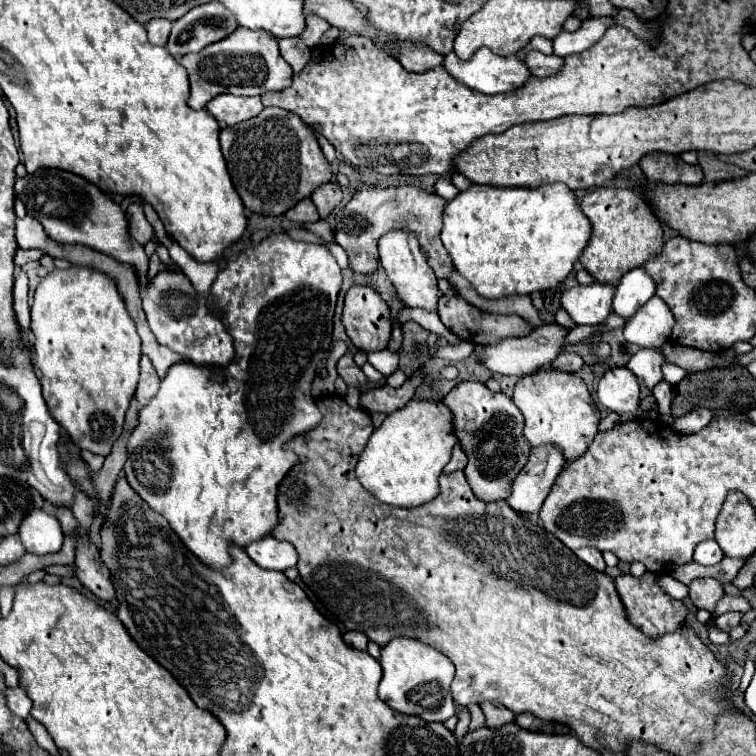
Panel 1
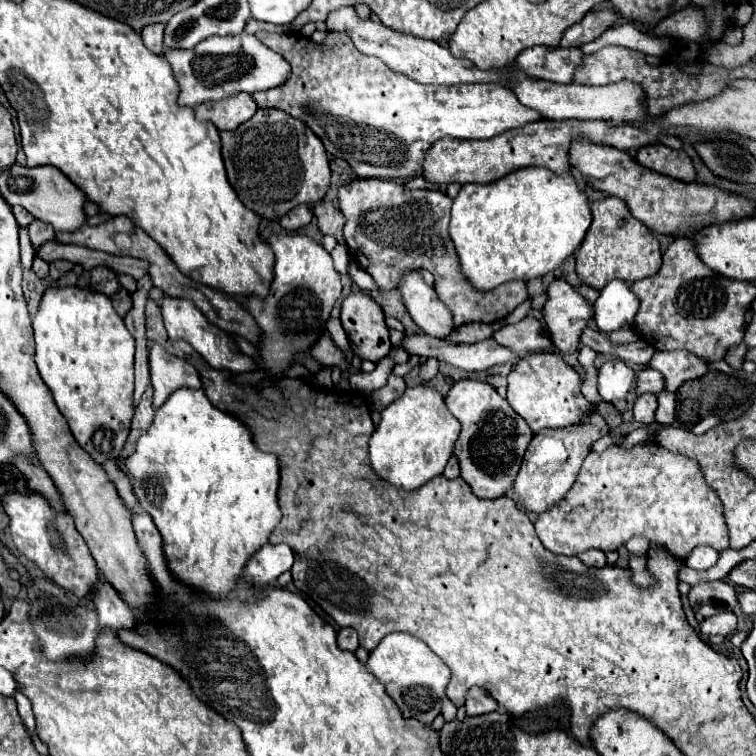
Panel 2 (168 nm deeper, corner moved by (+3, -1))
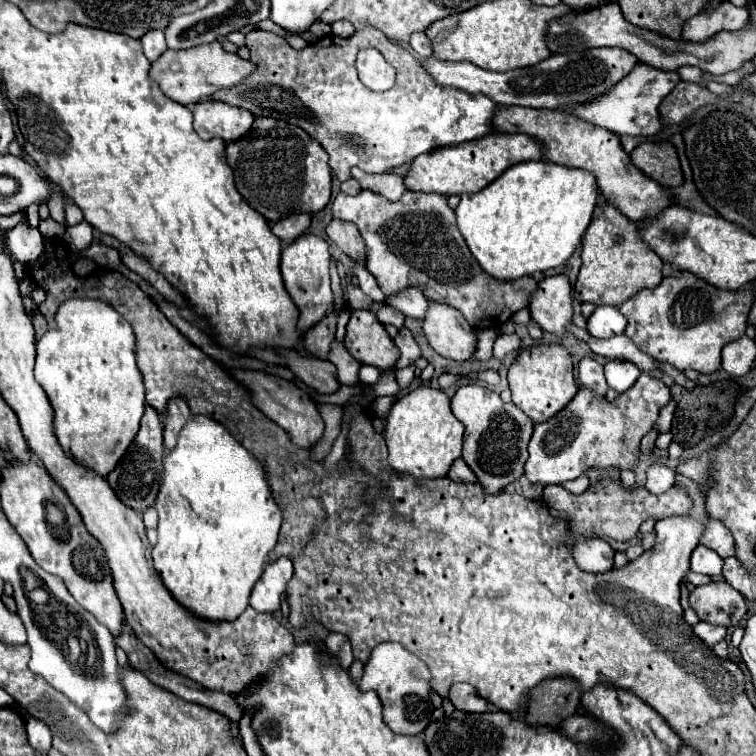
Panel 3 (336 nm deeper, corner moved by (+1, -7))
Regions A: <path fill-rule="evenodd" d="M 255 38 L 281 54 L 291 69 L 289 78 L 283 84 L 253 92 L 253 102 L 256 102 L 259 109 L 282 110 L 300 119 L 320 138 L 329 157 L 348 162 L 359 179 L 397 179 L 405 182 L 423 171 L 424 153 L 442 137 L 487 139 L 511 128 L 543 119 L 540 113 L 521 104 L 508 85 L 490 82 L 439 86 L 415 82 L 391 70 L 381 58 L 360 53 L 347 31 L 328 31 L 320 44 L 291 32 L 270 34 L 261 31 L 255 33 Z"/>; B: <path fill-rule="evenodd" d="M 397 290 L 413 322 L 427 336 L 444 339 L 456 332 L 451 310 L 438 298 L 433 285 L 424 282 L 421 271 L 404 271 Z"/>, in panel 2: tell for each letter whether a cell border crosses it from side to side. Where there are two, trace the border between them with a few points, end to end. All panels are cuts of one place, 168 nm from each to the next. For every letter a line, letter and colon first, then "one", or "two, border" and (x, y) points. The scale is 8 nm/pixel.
A: one
B: one

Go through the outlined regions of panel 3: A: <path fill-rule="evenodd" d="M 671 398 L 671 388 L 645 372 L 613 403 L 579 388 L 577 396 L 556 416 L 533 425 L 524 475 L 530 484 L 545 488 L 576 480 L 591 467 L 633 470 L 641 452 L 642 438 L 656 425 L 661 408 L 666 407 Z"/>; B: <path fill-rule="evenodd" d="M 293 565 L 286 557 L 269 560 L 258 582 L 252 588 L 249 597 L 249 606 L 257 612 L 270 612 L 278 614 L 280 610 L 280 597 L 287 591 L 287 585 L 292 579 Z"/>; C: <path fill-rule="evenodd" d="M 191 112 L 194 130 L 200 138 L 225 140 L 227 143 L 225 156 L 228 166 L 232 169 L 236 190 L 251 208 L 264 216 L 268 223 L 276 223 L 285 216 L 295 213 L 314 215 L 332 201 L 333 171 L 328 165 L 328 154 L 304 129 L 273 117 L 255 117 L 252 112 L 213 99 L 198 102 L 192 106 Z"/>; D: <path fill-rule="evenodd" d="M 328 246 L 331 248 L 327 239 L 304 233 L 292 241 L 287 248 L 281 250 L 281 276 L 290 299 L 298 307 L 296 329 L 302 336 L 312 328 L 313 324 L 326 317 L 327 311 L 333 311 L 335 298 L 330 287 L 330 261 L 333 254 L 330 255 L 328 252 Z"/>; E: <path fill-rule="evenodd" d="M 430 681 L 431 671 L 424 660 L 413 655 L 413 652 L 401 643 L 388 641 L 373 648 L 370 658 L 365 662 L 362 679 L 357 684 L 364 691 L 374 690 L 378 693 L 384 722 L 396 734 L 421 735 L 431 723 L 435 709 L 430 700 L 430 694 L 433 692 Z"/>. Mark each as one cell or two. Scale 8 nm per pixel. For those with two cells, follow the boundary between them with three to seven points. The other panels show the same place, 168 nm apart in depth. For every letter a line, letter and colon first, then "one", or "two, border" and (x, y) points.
A: one
B: one
C: two, border (255, 117), (245, 134), (227, 143)
D: one
E: one

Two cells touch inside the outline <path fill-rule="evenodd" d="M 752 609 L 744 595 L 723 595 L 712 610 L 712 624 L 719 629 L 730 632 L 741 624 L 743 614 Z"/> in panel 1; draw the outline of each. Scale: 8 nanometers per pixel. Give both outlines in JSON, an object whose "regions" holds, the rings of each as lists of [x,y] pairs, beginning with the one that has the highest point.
{"regions":[[[[723,595],[722,599],[719,599],[715,604],[714,610],[712,610],[713,617],[719,617],[728,612],[738,612],[745,614],[745,612],[752,609],[751,604],[747,601],[744,595]]],[[[728,612],[719,617],[712,618],[712,624],[715,624],[719,629],[730,632],[731,629],[738,627],[741,624],[743,614],[738,612]]]]}

